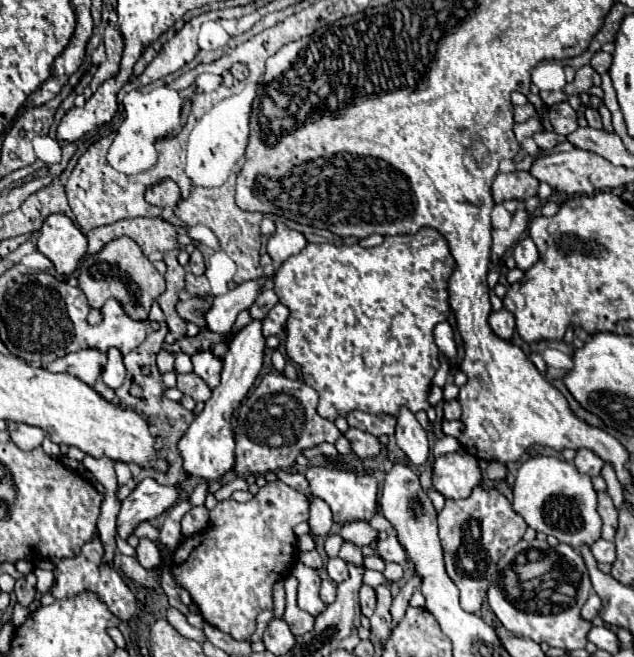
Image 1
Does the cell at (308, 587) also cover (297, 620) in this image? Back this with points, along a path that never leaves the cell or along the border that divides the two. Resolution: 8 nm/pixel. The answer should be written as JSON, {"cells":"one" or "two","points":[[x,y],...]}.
{"cells":"two","points":[[291,575],[293,577],[296,577],[298,581],[298,606],[316,618]]}

